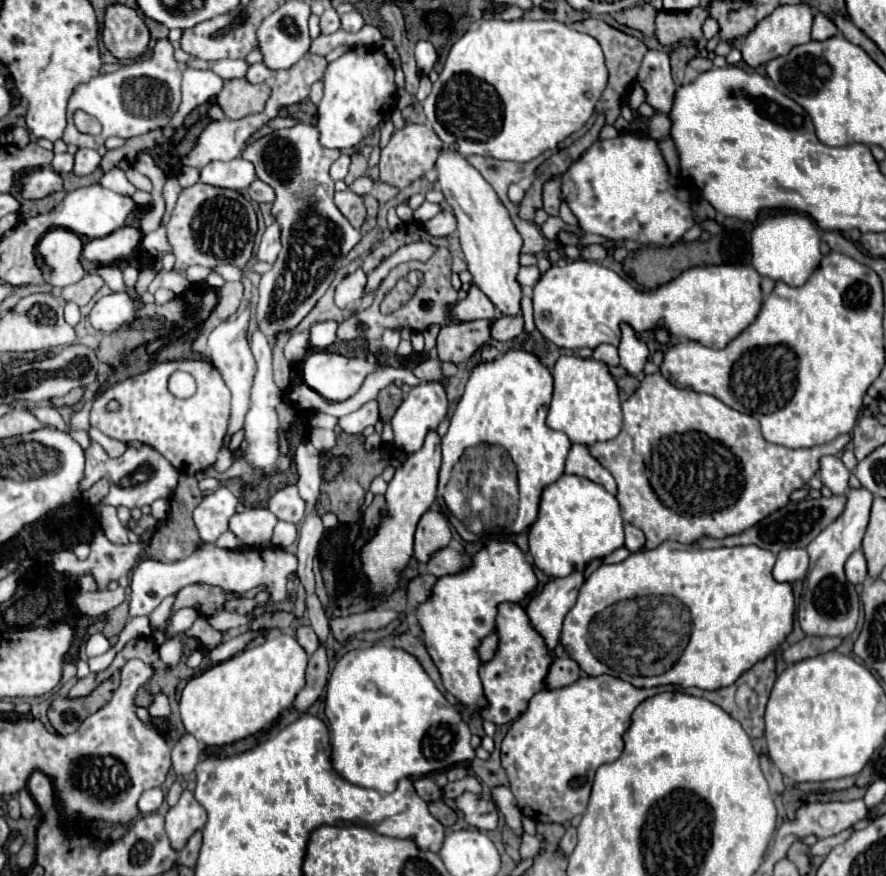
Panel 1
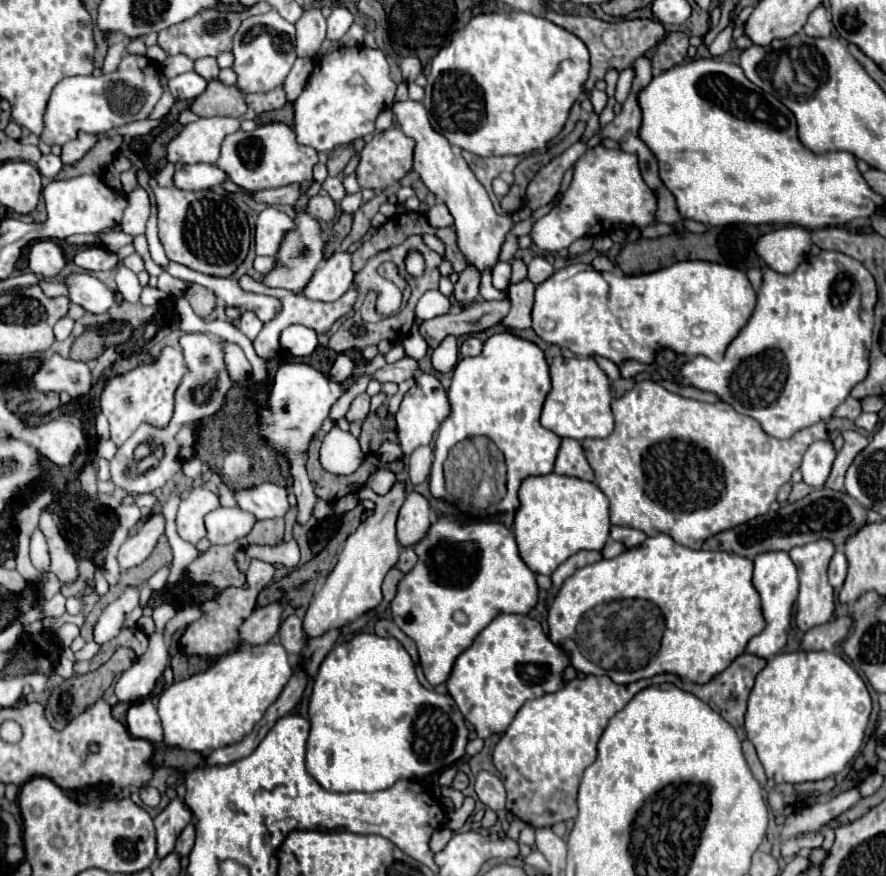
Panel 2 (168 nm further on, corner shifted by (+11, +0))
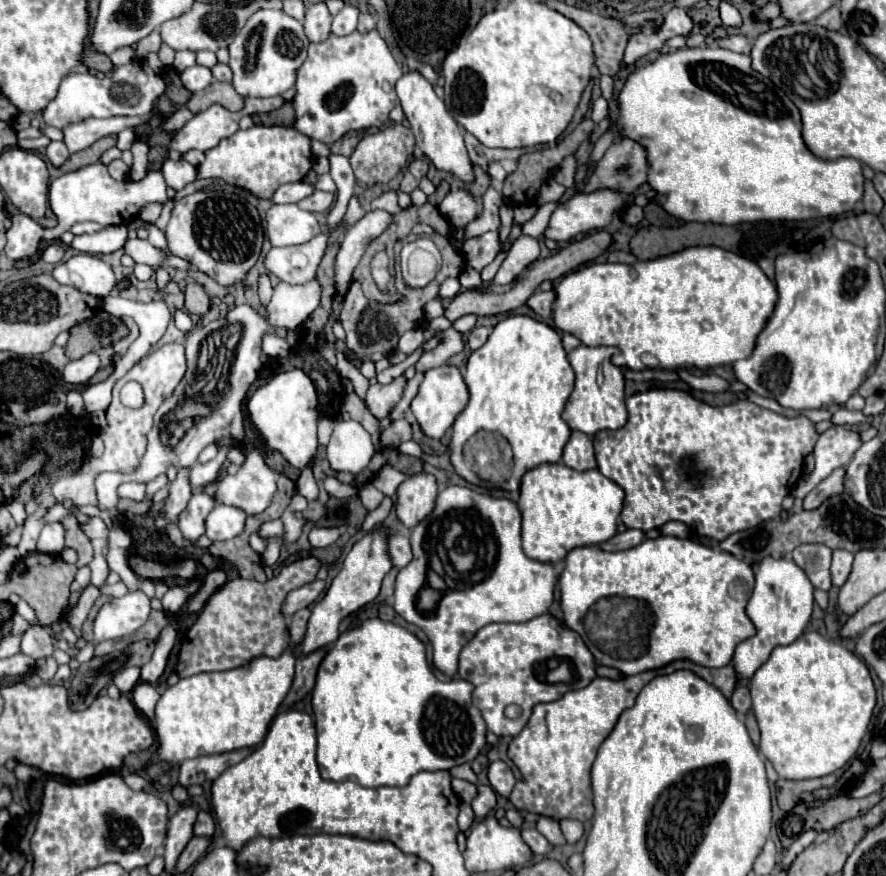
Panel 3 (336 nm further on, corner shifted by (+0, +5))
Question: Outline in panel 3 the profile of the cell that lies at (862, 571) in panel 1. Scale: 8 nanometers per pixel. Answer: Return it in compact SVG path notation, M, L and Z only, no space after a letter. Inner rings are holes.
M834 550L834 554L832 554L832 570L830 570L834 586L842 586L848 580L850 570L852 570L852 560L854 560L852 552Z

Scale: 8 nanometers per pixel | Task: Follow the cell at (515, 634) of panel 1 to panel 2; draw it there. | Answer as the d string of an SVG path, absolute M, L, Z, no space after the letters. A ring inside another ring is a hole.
M499 615L475 637L469 649L465 649L455 659L453 671L447 679L447 689L455 699L463 717L475 727L477 735L481 739L487 739L495 733L503 733L527 699L537 699L565 687L563 671L567 669L567 665L569 665L569 657L565 649L551 643L539 621L527 615Z

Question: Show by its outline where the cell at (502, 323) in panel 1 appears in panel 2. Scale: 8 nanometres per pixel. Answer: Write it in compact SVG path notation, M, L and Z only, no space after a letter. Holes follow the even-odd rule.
M525 279L517 285L509 287L511 293L511 311L503 319L503 325L513 329L527 329L531 327L531 309L535 303L535 285Z

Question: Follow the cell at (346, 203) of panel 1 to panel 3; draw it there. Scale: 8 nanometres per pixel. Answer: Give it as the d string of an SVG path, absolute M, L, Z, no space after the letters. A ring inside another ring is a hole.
M316 190L312 196L304 198L298 202L298 206L302 210L308 210L308 212L328 212L330 206L334 204L334 194L330 192L322 192L322 190Z

